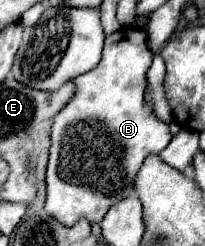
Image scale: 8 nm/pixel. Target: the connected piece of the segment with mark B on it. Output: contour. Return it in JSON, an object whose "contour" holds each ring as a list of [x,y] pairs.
{"contour":[[[126,26],[106,36],[104,56],[94,70],[70,80],[76,86],[76,92],[72,94],[72,100],[68,100],[68,104],[54,116],[52,124],[52,146],[46,172],[48,196],[44,206],[46,212],[62,224],[72,226],[78,218],[100,222],[114,202],[126,198],[126,194],[134,190],[134,178],[144,158],[150,154],[160,154],[172,140],[168,124],[156,118],[152,102],[146,100],[146,72],[150,64],[152,52],[146,46],[146,28]]]}

